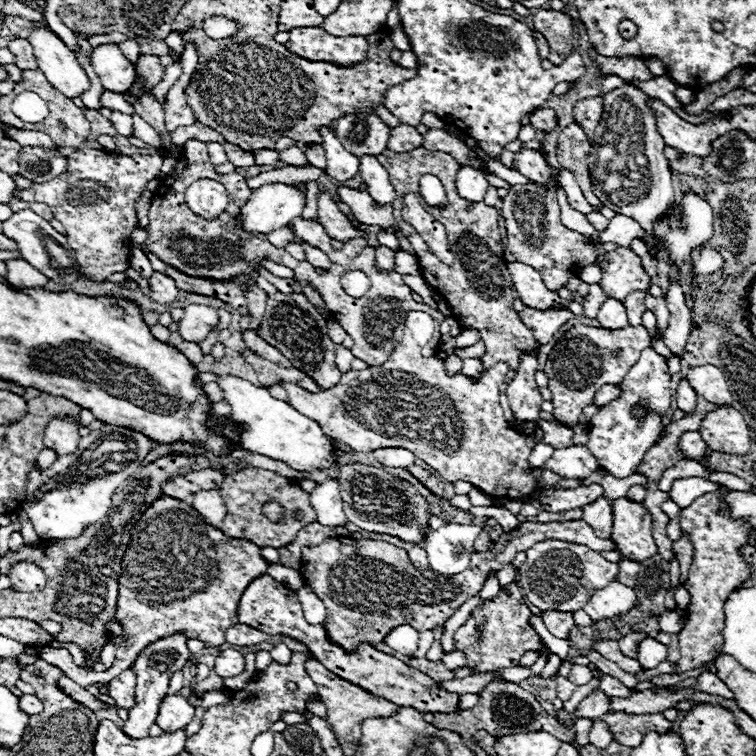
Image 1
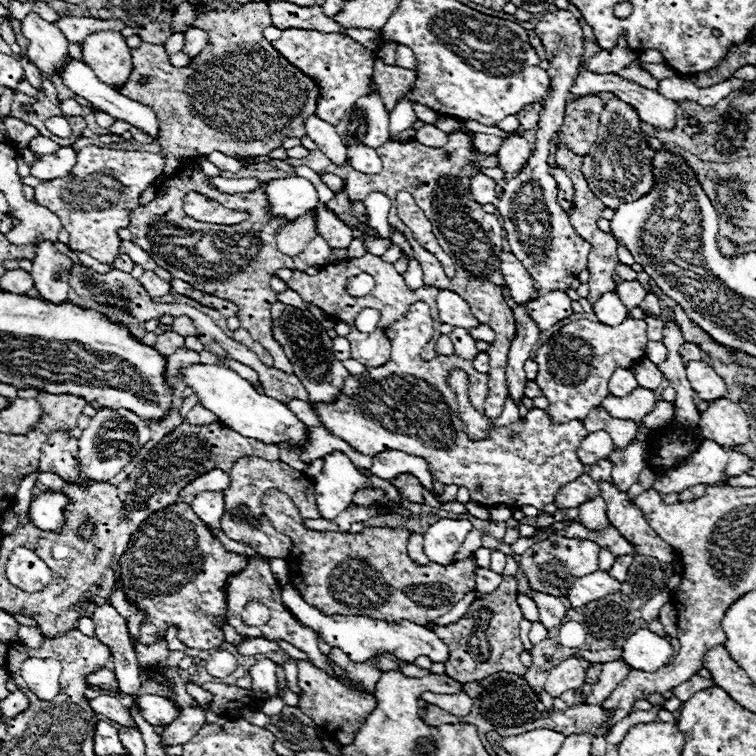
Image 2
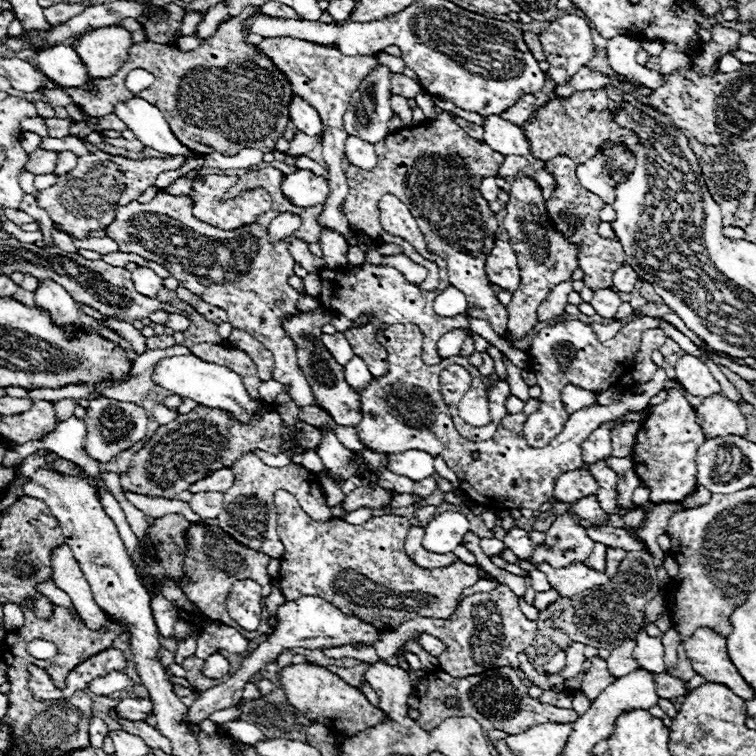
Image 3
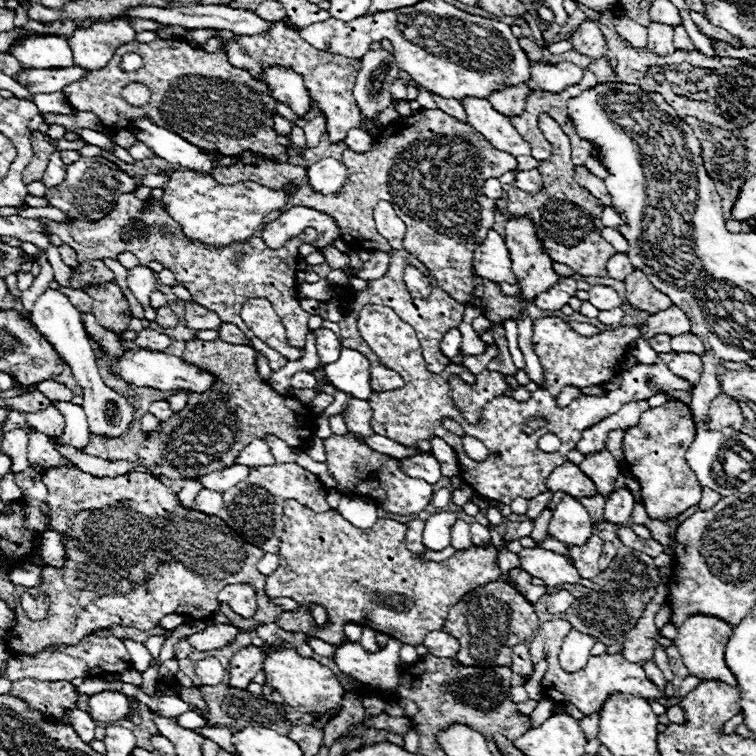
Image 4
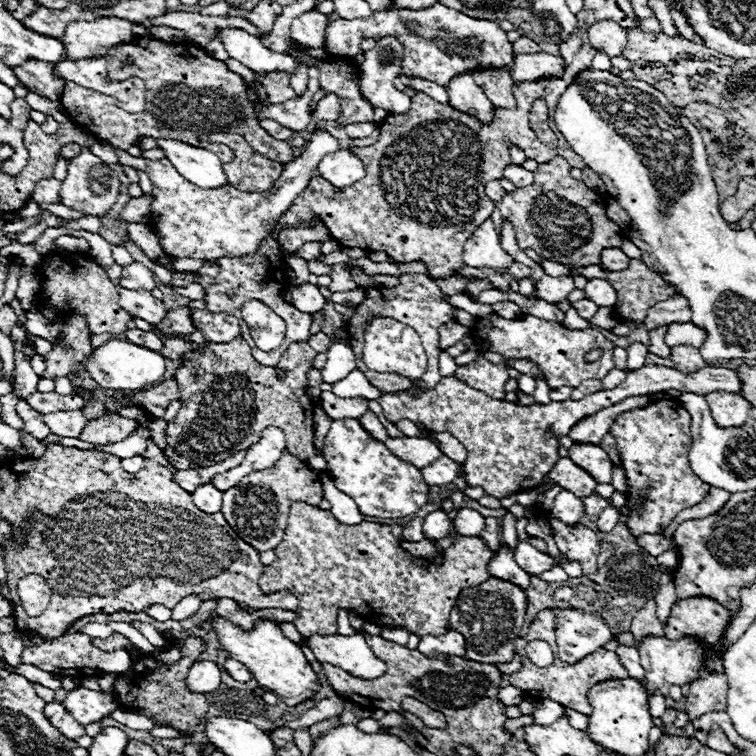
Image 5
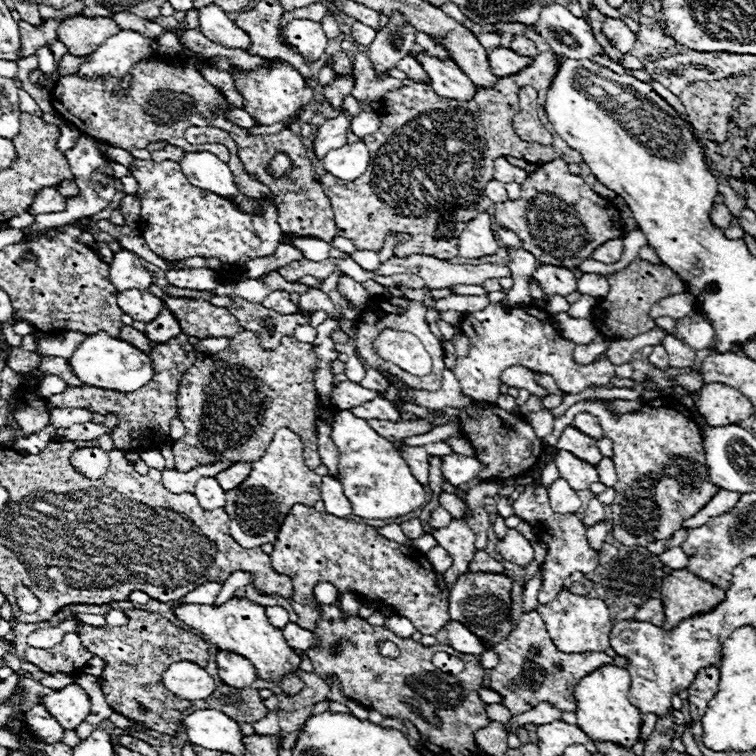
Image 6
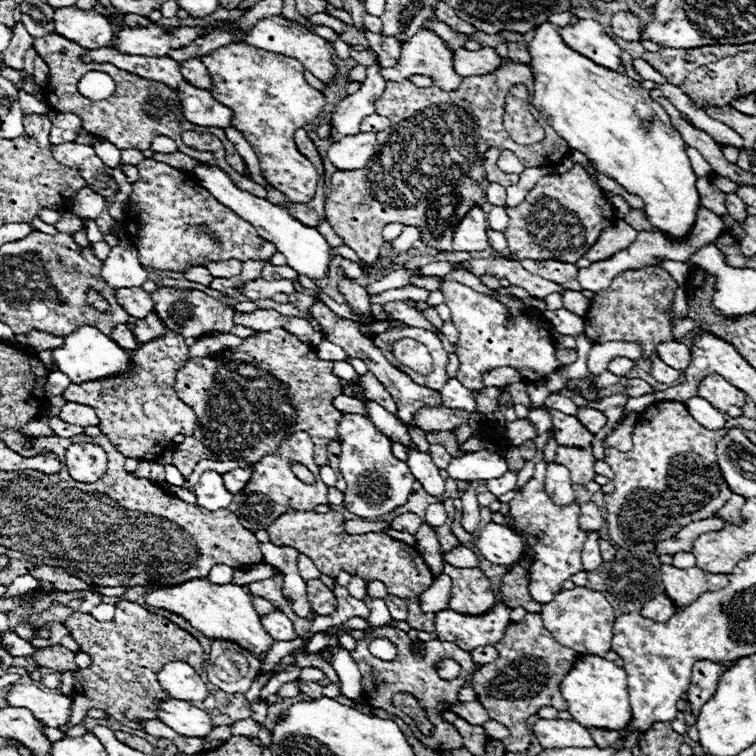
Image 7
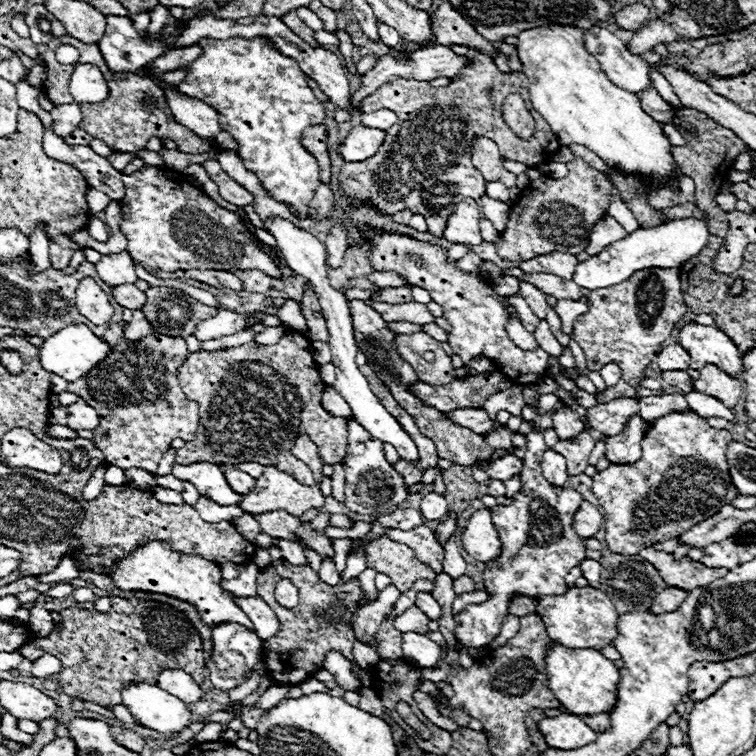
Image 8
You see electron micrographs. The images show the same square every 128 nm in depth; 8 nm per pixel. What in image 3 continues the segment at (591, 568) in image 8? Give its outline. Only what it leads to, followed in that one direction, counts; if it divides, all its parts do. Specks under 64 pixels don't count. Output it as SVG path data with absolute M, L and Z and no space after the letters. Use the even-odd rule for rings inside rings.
M628 470L626 474L620 474L618 476L618 504L628 508L628 510L634 510L634 504L632 504L632 492L634 488L638 488L642 484L642 480L638 478L638 474L632 470Z

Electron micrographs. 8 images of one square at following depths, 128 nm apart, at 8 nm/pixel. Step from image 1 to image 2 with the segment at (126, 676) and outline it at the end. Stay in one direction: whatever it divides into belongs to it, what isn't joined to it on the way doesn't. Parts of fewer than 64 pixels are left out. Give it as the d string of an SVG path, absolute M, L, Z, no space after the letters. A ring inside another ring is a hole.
M102 668L102 670L94 672L94 674L90 674L90 676L86 678L86 682L92 684L92 686L98 686L98 688L102 688L102 690L108 690L108 692L118 694L116 674L114 674L112 670L108 670L108 668Z

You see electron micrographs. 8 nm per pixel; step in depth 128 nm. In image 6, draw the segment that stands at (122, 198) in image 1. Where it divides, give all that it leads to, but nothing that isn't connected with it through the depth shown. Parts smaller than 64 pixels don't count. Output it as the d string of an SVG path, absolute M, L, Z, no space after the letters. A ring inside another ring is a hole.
M80 136L80 140L76 142L76 148L64 152L64 156L66 156L66 160L70 164L70 170L74 174L74 182L76 182L80 194L76 198L66 198L66 210L64 212L56 212L52 216L49 216L49 213L37 215L36 224L32 226L34 230L64 226L65 224L72 224L74 220L83 217L92 217L105 209L114 198L116 178L110 174L114 170L104 160L104 156L98 152L96 140L92 140L92 136Z

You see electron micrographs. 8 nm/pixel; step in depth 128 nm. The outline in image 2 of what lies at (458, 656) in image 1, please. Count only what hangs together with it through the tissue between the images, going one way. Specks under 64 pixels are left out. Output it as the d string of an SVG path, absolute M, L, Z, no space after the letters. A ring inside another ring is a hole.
M286 584L282 588L282 598L284 598L284 604L292 610L292 614L302 624L308 624L310 628L320 632L324 642L328 642L330 646L342 648L356 662L364 662L374 652L392 652L396 658L406 662L414 662L422 654L430 656L434 662L446 662L448 658L448 646L434 632L428 632L424 626L412 624L408 620L382 622L382 620L372 620L364 616L324 616L318 608L304 602L292 584Z

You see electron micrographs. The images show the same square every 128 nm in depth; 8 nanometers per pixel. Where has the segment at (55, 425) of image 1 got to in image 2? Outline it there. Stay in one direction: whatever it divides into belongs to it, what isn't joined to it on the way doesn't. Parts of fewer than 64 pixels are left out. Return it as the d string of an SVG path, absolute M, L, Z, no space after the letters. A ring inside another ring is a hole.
M56 430L42 446L40 472L54 472L64 480L78 476L78 438L72 438L68 430Z

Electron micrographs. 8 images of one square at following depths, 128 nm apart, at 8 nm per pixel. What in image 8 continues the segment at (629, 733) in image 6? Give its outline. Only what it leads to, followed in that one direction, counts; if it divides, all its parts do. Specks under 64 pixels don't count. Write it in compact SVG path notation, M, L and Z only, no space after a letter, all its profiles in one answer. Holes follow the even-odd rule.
M556 644L548 652L548 678L554 696L562 702L562 706L576 714L576 716L592 716L592 714L610 714L612 708L616 706L616 692L618 692L618 682L620 682L620 670L602 656L594 648L566 648L562 644Z

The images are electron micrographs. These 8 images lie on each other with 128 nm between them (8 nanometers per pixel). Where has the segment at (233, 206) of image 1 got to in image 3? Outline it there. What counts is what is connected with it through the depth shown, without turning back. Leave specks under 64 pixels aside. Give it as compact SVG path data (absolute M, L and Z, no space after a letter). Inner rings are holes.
M264 168L240 176L238 184L227 191L223 200L233 199L240 192L260 186L272 196L272 208L256 222L236 230L218 230L196 220L192 216L192 200L188 196L170 196L166 192L158 192L148 204L130 202L120 206L116 220L106 228L106 232L120 244L120 252L132 252L164 266L190 292L196 292L202 300L208 300L208 304L224 308L228 312L228 322L234 328L248 332L274 354L276 366L272 378L282 384L290 384L298 406L308 406L314 404L314 396L296 364L294 342L280 326L284 314L300 314L296 310L298 292L288 286L288 276L294 274L294 258L290 256L286 244L272 244L268 240L268 226L276 216L292 212L302 218L302 226L294 232L294 236L304 238L306 242L318 242L318 216L322 212L322 204L312 208L292 206L290 200L286 200L280 192L282 180L284 174L276 168Z

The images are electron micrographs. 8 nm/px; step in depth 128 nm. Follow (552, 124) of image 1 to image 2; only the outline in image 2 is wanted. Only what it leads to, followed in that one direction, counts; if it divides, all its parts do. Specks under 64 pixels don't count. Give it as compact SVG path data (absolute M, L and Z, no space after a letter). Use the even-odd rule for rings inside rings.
M532 104L530 108L520 110L520 112L516 114L516 116L518 116L518 120L520 120L518 130L522 132L522 130L536 128L536 126L538 126L538 116L540 116L540 110L542 110L542 106L540 106L540 104Z

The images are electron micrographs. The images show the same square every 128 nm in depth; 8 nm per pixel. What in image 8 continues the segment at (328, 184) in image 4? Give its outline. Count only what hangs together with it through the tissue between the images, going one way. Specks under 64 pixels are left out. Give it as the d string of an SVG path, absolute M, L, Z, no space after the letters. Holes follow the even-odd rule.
M354 126L350 134L342 140L338 146L338 154L344 162L362 162L368 160L378 152L378 148L384 142L384 132L366 128L366 126Z

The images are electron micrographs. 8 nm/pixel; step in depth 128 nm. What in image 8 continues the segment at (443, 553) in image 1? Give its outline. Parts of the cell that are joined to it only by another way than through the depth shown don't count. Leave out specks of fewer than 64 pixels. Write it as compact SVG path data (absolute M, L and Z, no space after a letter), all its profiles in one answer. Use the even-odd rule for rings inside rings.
M432 492L428 494L424 500L422 500L422 506L420 506L420 512L426 520L442 520L446 514L448 514L448 506L446 506L446 500L444 496Z

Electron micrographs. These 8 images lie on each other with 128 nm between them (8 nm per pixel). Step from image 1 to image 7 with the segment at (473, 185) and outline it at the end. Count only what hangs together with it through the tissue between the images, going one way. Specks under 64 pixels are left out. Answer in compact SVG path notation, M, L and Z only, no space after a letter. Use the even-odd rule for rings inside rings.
M492 182L486 190L486 200L492 204L492 206L504 206L506 204L506 188Z

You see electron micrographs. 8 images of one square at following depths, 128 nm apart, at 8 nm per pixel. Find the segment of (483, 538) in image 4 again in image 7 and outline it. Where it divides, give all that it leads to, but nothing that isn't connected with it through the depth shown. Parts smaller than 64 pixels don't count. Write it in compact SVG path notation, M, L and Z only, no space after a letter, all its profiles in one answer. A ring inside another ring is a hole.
M412 452L408 456L408 466L412 468L412 474L422 484L422 488L430 496L444 496L444 480L438 474L438 468L434 466L432 458L422 452Z

